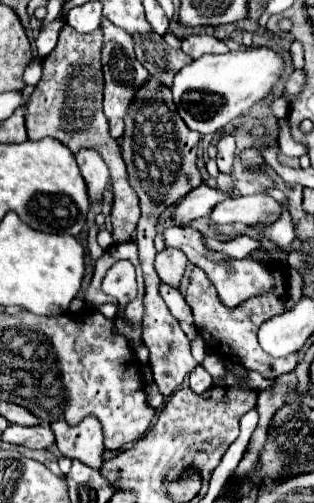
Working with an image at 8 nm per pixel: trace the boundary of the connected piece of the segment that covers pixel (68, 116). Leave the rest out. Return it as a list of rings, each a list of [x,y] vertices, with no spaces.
[[[66,24],[60,32],[56,48],[44,58],[42,80],[38,82],[34,92],[24,100],[24,118],[30,140],[50,136],[60,140],[72,152],[78,152],[80,148],[94,148],[102,156],[102,160],[110,170],[112,188],[114,188],[114,206],[110,220],[112,220],[112,236],[114,242],[118,244],[132,240],[132,234],[140,218],[140,206],[136,192],[128,184],[128,174],[120,154],[120,144],[110,136],[106,116],[102,112],[104,76],[102,76],[100,52],[102,52],[100,28],[90,34],[78,34],[72,26]]]

